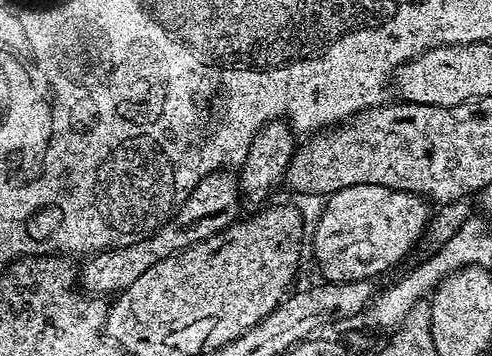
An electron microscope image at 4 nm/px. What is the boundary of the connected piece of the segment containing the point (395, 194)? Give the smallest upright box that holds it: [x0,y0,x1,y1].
[310,184,430,284]

